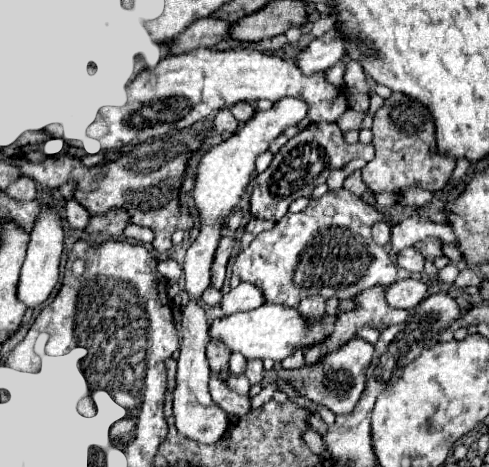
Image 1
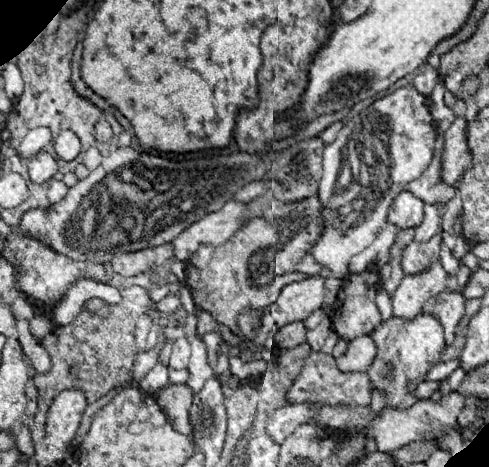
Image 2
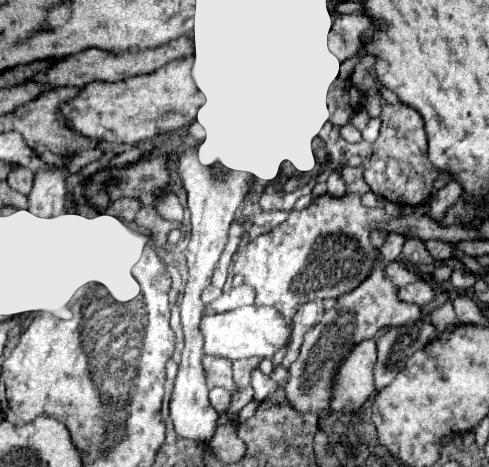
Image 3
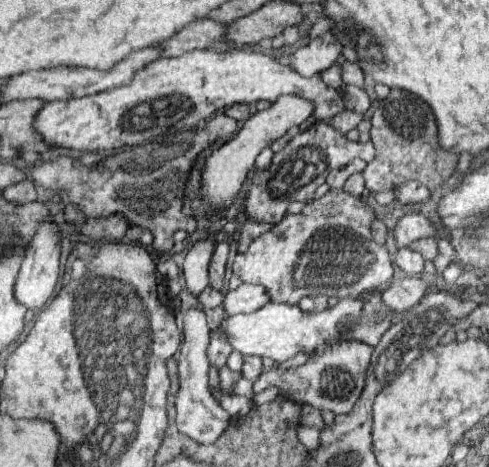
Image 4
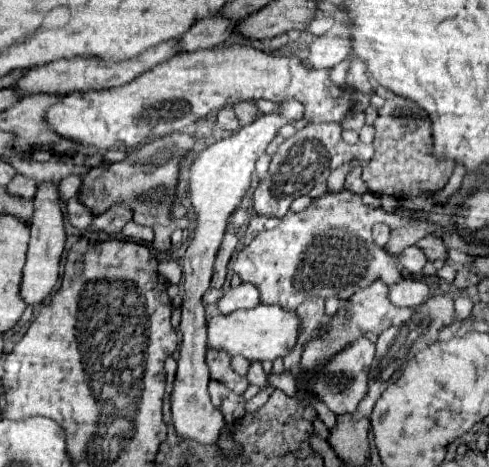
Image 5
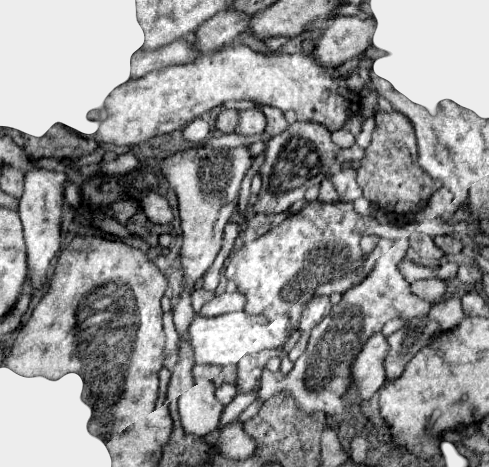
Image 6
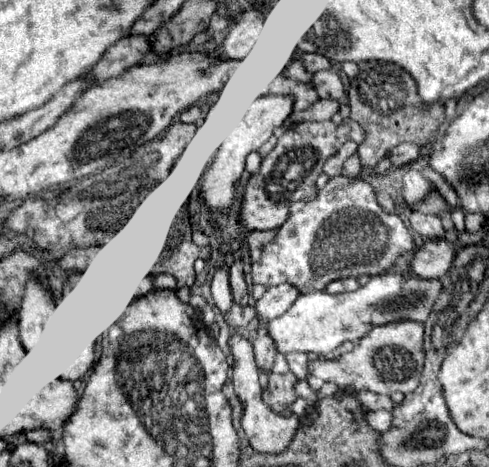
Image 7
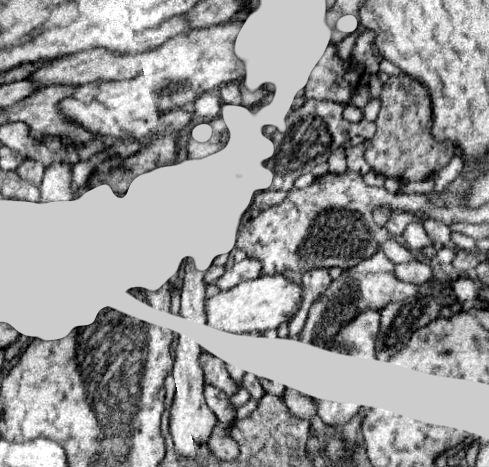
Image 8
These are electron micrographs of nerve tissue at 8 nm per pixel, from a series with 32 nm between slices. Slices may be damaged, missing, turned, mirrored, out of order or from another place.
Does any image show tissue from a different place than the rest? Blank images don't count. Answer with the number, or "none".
2

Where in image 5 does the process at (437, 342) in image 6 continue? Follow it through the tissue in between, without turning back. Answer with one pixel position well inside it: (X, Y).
(446, 390)

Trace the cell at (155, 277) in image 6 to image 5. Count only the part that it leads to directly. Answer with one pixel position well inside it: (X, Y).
(94, 360)

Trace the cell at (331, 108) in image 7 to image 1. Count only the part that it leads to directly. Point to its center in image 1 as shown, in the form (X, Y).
(352, 120)

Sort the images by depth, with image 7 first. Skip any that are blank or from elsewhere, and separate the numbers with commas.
7, 4, 1, 5, 8, 3, 6

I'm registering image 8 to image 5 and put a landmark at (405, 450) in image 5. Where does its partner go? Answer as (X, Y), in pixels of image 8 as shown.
(395, 464)

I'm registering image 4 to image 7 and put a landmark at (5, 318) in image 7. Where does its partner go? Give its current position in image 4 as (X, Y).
(5, 263)

